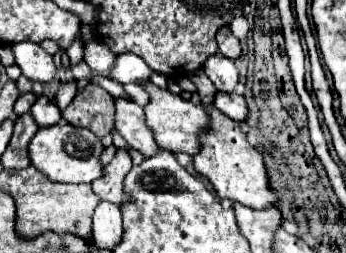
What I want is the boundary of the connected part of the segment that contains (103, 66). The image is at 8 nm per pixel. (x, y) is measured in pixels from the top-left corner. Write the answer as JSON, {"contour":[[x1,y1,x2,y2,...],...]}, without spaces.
{"contour":[[94,38,94,40,88,42,86,48,84,48,84,60,86,60,86,64,88,64,92,70,100,72,102,76,108,74,108,70,110,70,112,64,114,64,114,58,116,58,116,56,112,54,112,50,108,50,108,46,106,46,100,38]]}

